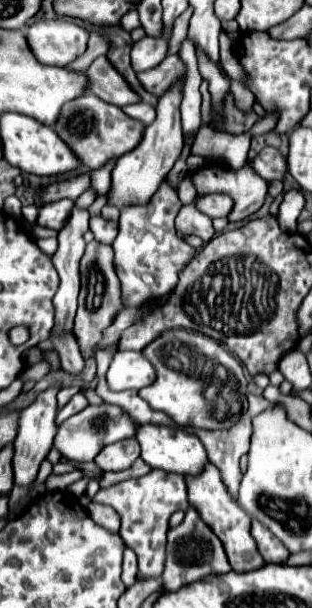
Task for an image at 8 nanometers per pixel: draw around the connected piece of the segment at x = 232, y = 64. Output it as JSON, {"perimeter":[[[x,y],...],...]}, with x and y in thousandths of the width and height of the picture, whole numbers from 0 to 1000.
{"perimeter":[[[708,49],[702,69],[708,69],[708,105],[715,105],[721,118],[728,118],[728,125],[740,125],[740,128],[753,128],[753,132],[766,132],[766,135],[785,138],[792,122],[779,122],[760,95],[747,92],[747,86],[740,86],[740,66],[734,66],[734,59],[728,59],[718,49]]]}

